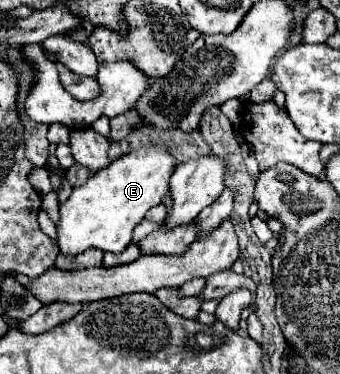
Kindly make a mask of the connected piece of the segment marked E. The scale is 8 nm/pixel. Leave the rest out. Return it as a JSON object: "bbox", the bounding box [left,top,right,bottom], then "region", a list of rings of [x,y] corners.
{"bbox":[59,144,177,254],"region":[[[151,144],[117,158],[105,170],[91,176],[83,186],[73,188],[69,200],[59,206],[59,250],[63,254],[79,254],[87,248],[121,252],[131,242],[131,232],[143,220],[145,212],[169,196],[169,178],[175,166],[177,160],[165,144]]]}

